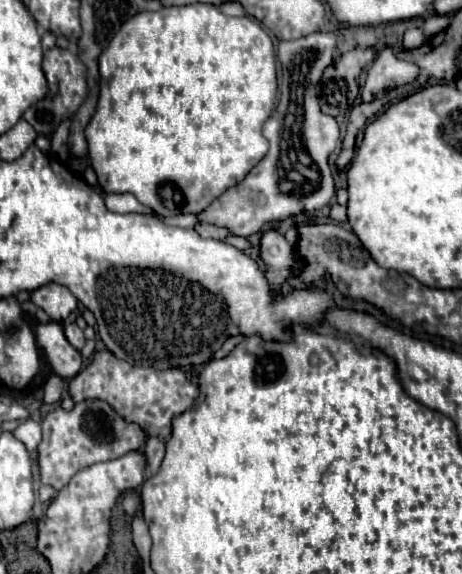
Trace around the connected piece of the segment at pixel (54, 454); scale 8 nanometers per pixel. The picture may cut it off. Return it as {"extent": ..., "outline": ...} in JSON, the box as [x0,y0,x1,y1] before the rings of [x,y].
{"extent":[39,399,147,489],"outline":[[[91,399],[75,403],[73,411],[63,411],[57,407],[47,413],[43,423],[43,441],[39,445],[39,477],[43,485],[51,485],[53,489],[63,489],[75,473],[81,469],[99,463],[111,461],[127,451],[141,449],[147,435],[135,423],[125,423],[105,401]]]}

